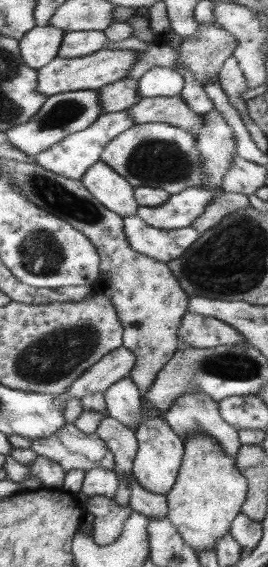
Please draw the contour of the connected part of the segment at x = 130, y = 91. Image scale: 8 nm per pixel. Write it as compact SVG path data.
M130 77L123 78L118 82L112 82L98 91L101 92L103 112L106 113L126 111L134 106L141 97L137 89L137 80Z

